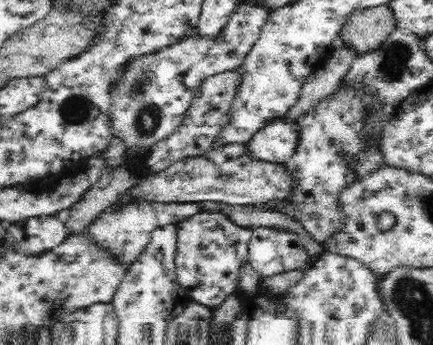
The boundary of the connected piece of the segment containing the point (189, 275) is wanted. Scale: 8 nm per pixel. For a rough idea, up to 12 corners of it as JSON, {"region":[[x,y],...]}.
{"region":[[200,211],[178,224],[178,283],[217,307],[252,231]]}

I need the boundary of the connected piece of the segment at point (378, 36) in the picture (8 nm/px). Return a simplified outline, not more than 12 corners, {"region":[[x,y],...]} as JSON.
{"region":[[389,3],[358,8],[340,35],[359,52],[378,48],[397,28]]}

